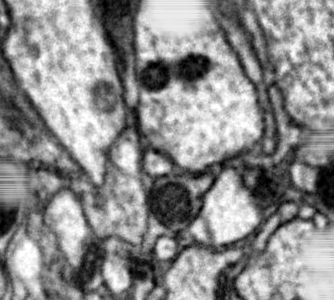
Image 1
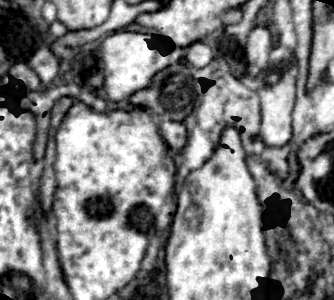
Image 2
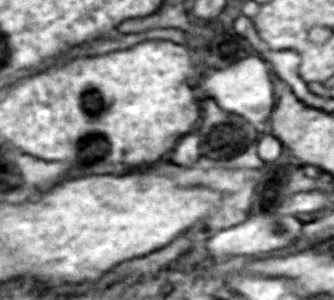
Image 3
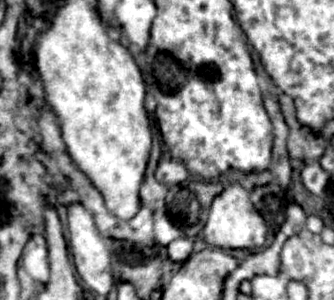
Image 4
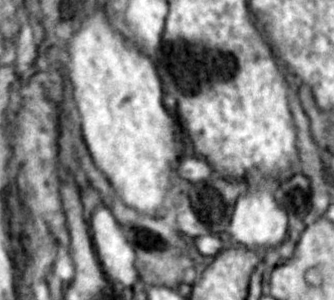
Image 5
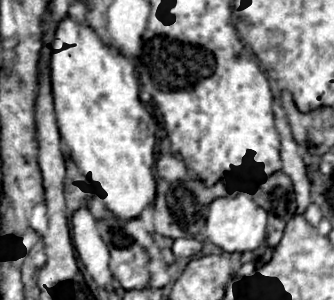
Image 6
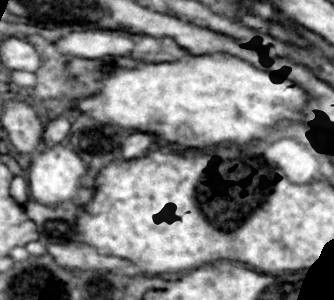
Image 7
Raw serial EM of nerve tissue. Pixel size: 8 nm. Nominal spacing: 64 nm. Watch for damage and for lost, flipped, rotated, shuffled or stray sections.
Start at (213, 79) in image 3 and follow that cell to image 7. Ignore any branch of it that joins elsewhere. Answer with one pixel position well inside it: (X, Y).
(54, 176)

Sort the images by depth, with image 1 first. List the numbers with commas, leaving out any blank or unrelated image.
1, 2, 3, 4, 5, 6, 7

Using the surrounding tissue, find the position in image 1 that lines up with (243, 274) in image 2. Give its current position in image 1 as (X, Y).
(36, 66)

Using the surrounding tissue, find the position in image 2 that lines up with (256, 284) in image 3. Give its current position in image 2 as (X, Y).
(322, 108)

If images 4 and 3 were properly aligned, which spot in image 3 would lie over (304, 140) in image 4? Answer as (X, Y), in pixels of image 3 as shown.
(168, 10)

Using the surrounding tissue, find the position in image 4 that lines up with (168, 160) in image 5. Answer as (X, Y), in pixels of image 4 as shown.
(148, 166)

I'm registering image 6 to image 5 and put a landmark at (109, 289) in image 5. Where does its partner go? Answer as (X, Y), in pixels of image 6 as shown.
(83, 284)

